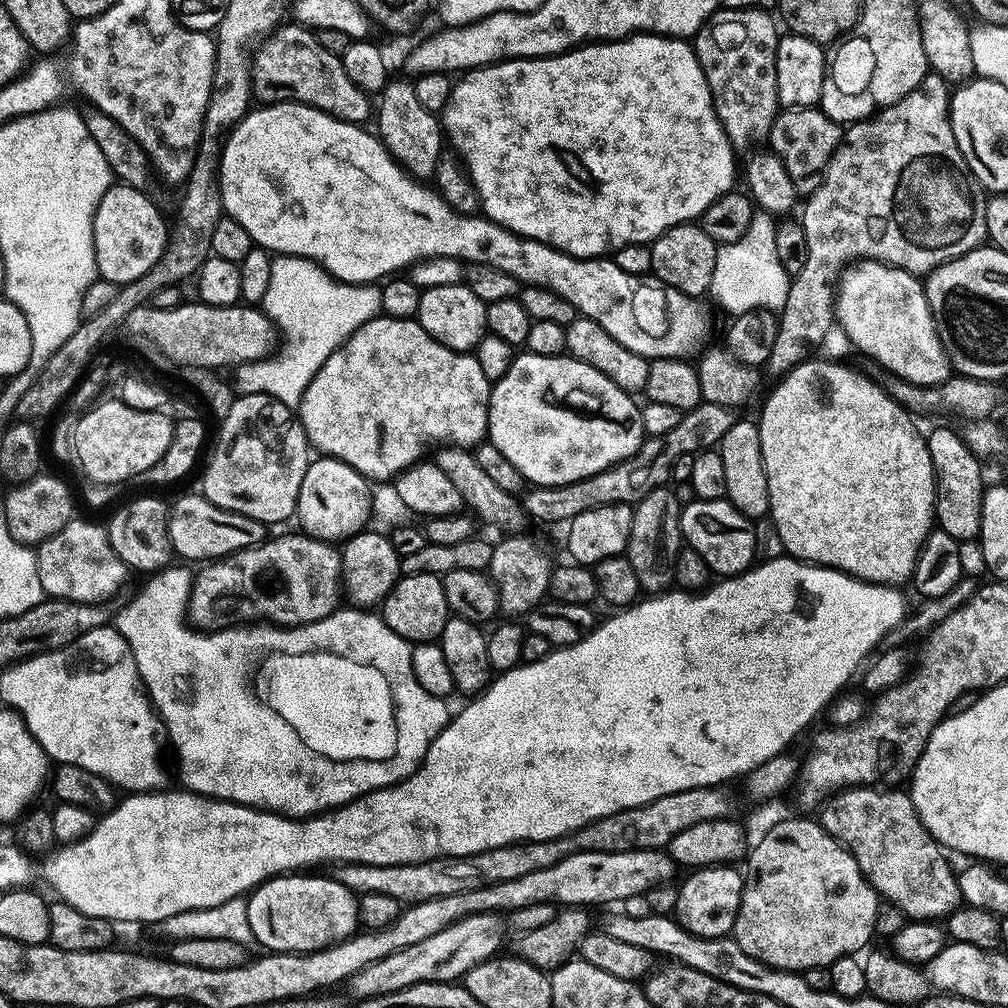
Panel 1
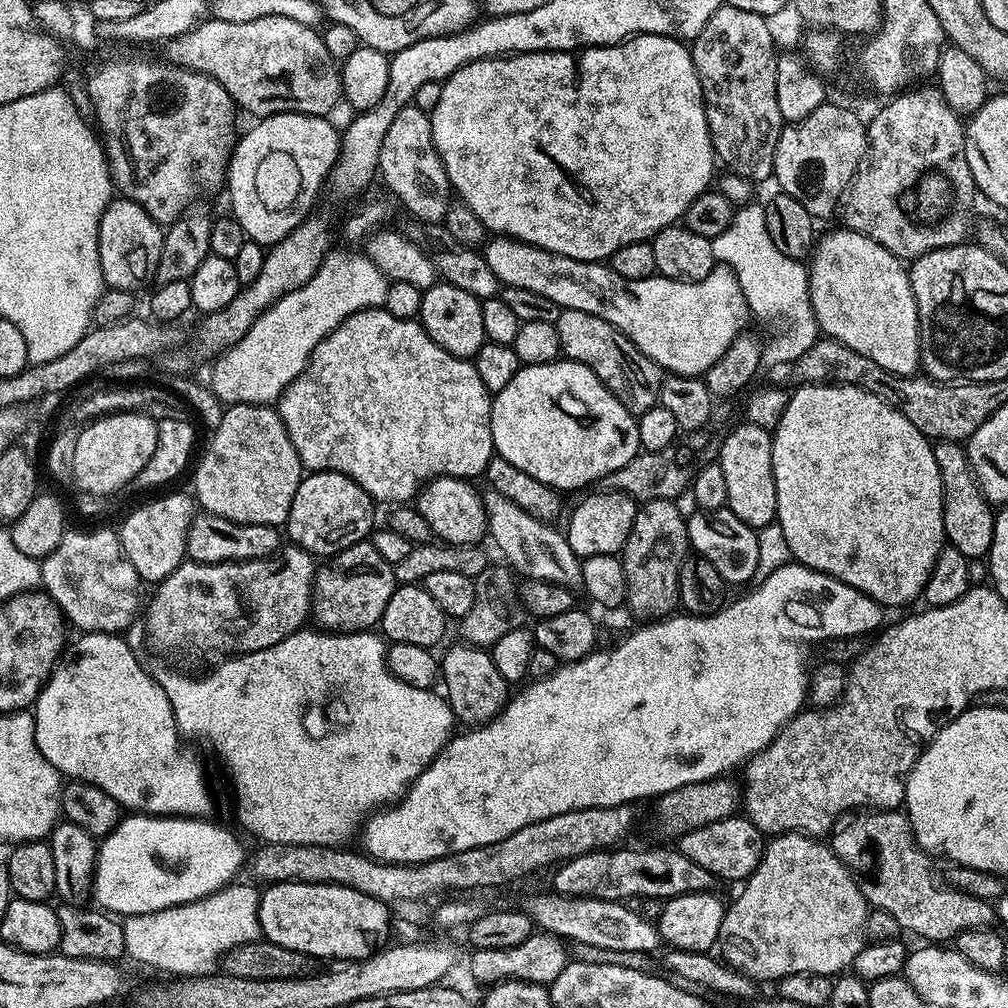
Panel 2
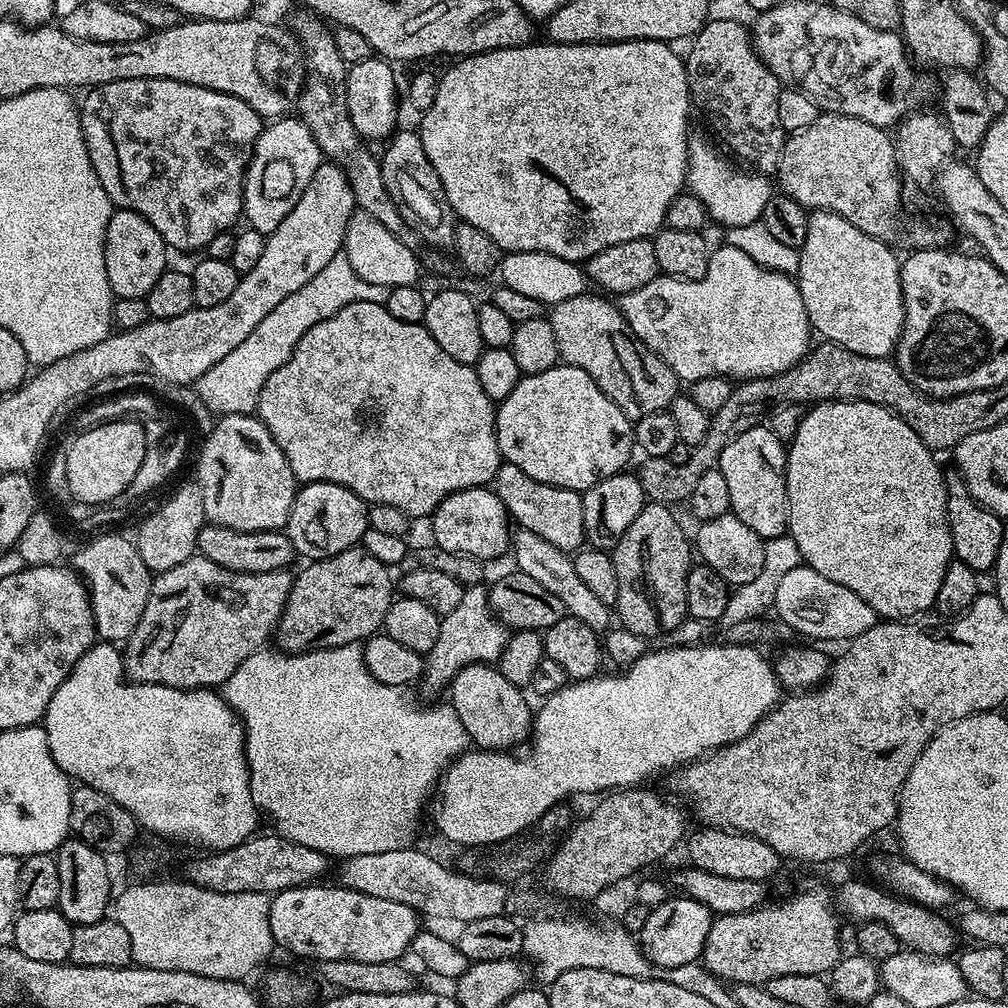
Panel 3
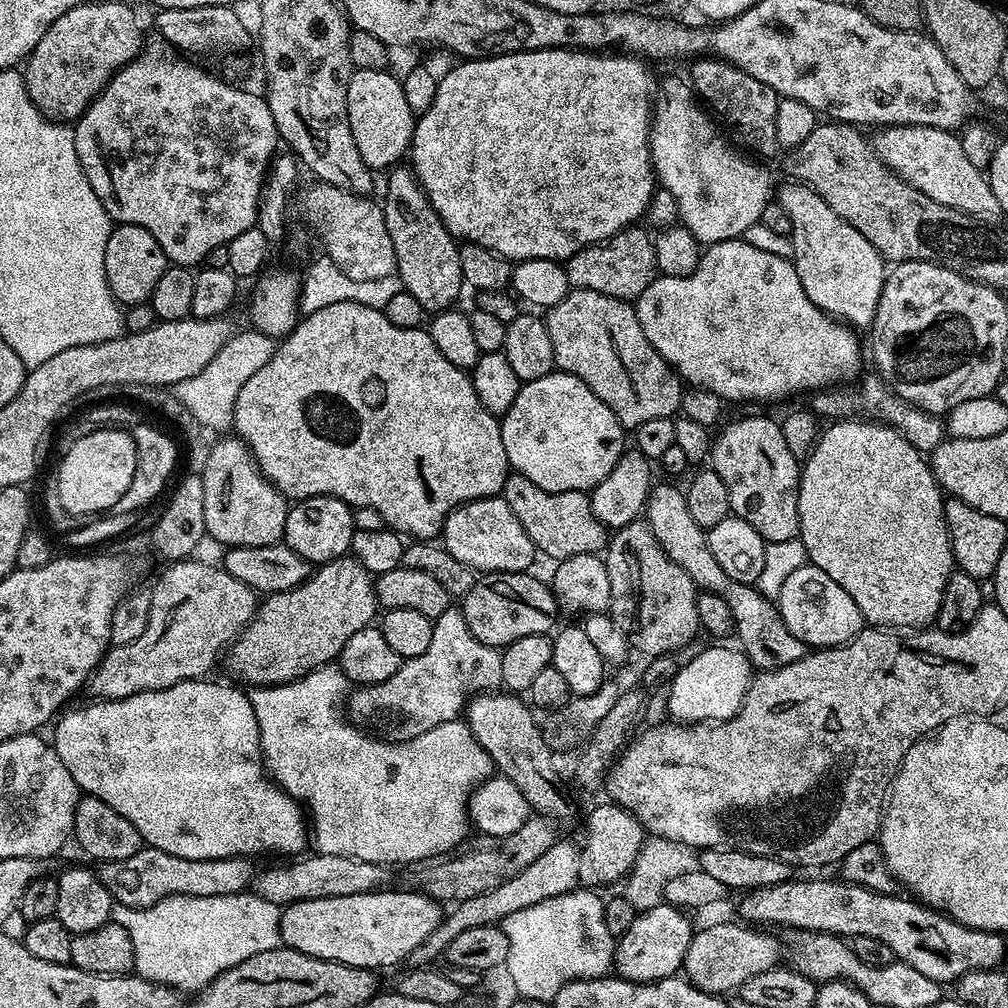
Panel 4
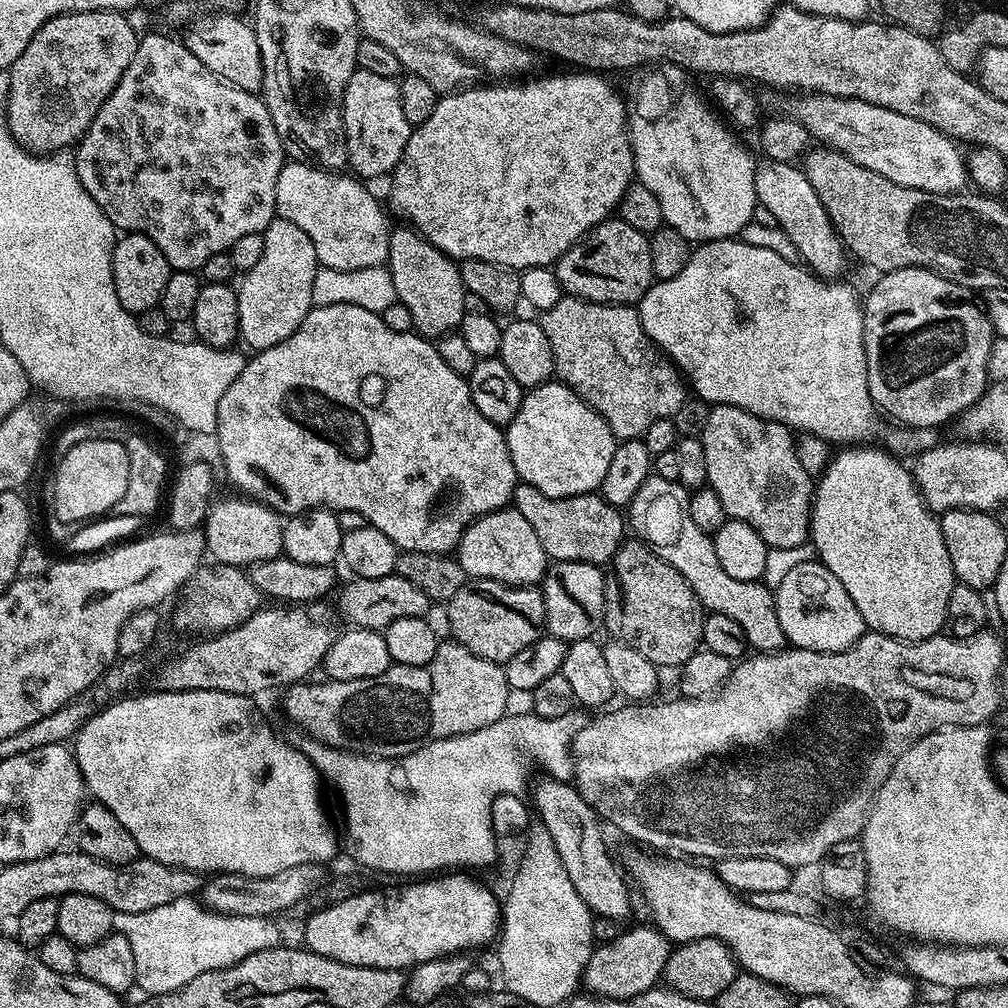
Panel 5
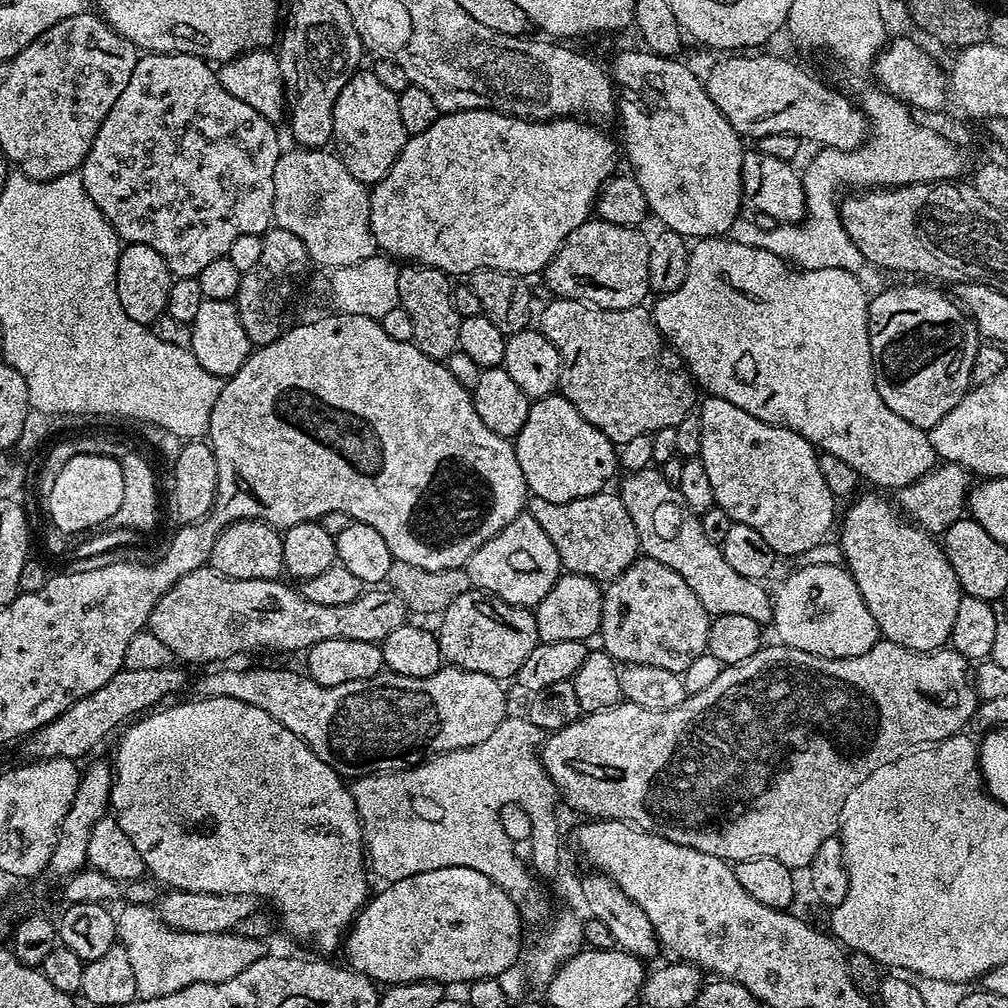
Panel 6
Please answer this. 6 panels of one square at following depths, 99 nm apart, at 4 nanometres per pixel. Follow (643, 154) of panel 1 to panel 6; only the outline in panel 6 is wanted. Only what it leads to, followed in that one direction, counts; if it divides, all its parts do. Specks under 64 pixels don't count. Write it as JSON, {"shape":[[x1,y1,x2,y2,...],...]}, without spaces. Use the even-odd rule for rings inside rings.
{"shape":[[471,108,470,110,462,110,461,112,445,112,434,122,434,126,430,126,427,130,422,130,422,134,417,136,408,136,404,141,404,148,398,154,398,158,394,162,394,166,390,166,390,170,382,177,377,184,371,185,368,201,370,202,370,230,372,237,376,240,376,247,383,255,389,258,395,258,400,262,411,262,415,265,425,264,431,268,437,268,448,273,452,278,468,278,472,273,489,268,490,270,498,270,499,272,511,272,517,276,532,278,532,275,543,273,544,267,554,258,554,254,562,246,562,242,566,242,568,235,578,226,582,226,584,221,593,215,596,196,600,193,600,187,605,184,610,177,617,171,616,168,616,152,618,156,618,144,611,140,604,133,603,127,597,126,592,122,585,122,580,118,565,118,563,120,523,120,517,116,507,116,505,112,495,112,493,108]]}

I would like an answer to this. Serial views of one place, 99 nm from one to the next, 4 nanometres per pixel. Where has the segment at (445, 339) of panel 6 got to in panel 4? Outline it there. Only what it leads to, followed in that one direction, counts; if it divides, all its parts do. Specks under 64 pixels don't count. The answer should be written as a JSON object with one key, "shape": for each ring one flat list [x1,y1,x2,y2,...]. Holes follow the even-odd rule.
{"shape":[[393,167,387,176,388,193,382,199,382,207,386,230,390,230,390,242,394,242,395,275,399,276,403,291,414,294,414,298,422,302,425,313,445,312,457,303,455,300,459,298,460,291,466,288,460,244,446,230,411,167]]}

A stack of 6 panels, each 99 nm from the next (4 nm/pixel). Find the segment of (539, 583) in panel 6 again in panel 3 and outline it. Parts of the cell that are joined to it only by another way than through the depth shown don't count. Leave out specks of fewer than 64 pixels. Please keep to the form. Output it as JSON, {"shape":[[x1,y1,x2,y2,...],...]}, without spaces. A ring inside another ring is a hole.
{"shape":[[491,487,467,488,447,496,430,517,435,547,441,552,472,556,476,560,491,562,509,551,513,525,506,506,497,498]]}

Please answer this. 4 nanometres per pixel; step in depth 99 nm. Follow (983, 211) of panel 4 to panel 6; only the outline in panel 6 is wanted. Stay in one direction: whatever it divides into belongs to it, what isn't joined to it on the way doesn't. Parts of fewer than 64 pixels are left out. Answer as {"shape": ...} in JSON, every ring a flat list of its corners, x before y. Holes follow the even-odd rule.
{"shape":[[728,54,708,72,706,87,708,96,718,106,718,110,734,126,741,138,759,138,770,134,790,134,802,142,808,140,820,148,837,148,843,152,852,152,864,143,870,128,866,117,855,103,852,104,840,92,827,88,820,80,815,80,804,68,799,68,792,60,783,60,780,56,756,56,760,54]]}

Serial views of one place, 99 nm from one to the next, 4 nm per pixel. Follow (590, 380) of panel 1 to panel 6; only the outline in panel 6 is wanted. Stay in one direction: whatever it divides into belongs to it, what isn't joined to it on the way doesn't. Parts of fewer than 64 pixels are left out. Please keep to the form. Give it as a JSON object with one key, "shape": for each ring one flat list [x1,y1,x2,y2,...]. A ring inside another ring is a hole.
{"shape":[[559,394,541,396,533,399,528,405,526,426,514,438,518,466,522,466,522,478,526,478,526,486,532,496,546,498,546,502,570,502,578,498,586,498,595,492,605,491,608,479,618,472,618,448,602,430,590,426,582,414,567,398]]}

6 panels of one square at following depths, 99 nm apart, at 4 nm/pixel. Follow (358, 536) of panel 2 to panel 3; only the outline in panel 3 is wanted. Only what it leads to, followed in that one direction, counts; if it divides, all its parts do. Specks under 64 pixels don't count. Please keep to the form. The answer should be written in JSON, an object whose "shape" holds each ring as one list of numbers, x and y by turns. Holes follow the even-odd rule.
{"shape":[[334,482,304,484,294,498,286,531,301,557,308,556,304,558,309,561,325,560,334,554,342,554,342,550,355,548,363,541,369,528,368,509,365,500,346,486]]}

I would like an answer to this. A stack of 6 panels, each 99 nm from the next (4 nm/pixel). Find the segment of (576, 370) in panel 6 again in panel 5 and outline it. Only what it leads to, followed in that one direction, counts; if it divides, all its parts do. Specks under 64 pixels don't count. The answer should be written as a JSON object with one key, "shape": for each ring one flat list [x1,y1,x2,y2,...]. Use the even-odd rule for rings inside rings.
{"shape":[[564,294,558,302,554,302,554,306,550,306,550,310,539,313,538,323,542,330,546,330,546,338,550,338,559,383,574,389,594,411,602,414,617,441,643,437,653,422,673,419,677,410,684,405,685,381,676,365,648,339,640,313,635,307,627,304,595,304]]}

